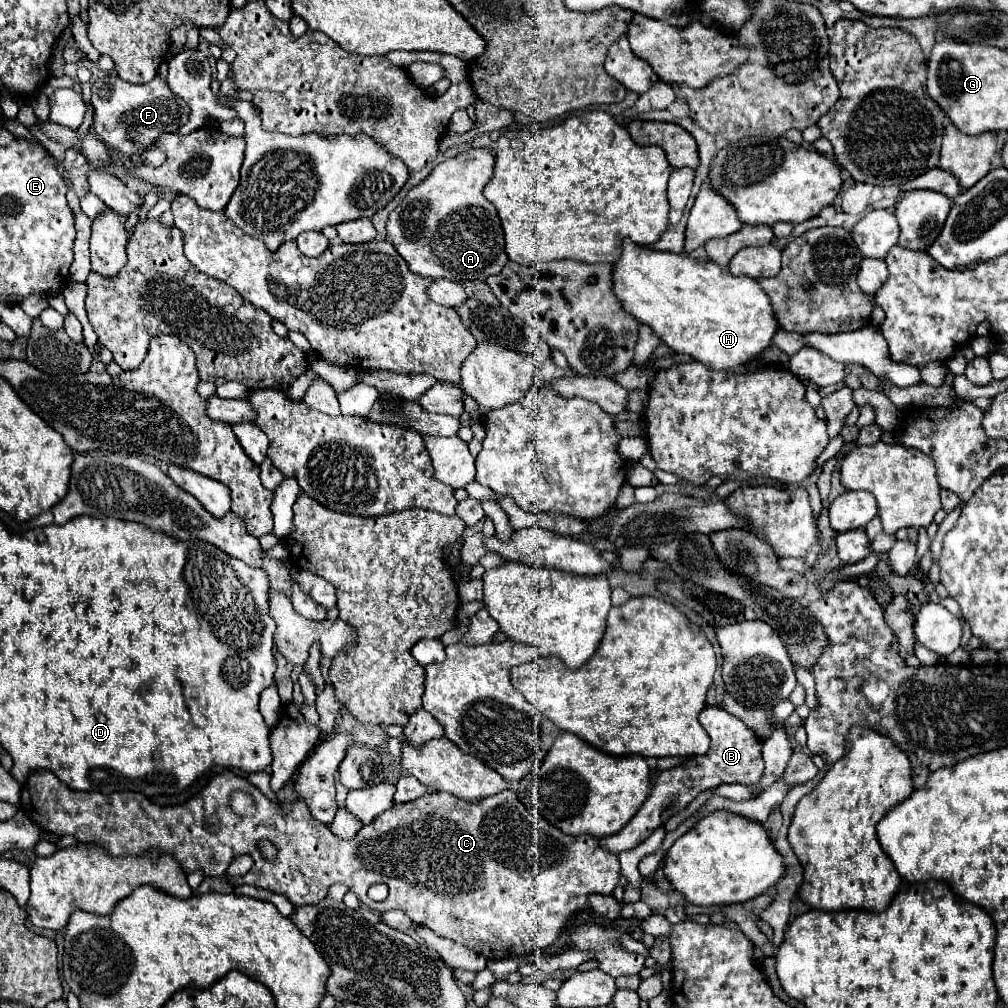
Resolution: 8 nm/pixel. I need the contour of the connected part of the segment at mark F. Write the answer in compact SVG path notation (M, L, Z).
M106 75L92 85L94 131L98 137L126 157L140 157L146 149L156 147L156 139L166 133L176 133L188 121L188 105L174 95L168 81L156 75L152 81L134 85L118 75Z

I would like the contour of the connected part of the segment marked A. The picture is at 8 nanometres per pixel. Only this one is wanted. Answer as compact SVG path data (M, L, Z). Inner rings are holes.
M490 149L458 153L438 163L390 213L386 223L388 239L414 273L458 283L484 281L488 275L498 275L508 263L498 213L482 193L492 179L494 161Z

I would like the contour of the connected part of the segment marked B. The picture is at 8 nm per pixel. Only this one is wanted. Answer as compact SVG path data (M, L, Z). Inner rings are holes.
M712 705L706 707L700 713L700 723L706 729L706 733L712 737L710 749L704 755L696 755L690 761L686 761L684 765L660 771L654 789L650 793L650 797L646 799L644 807L640 807L640 811L630 819L630 823L626 823L626 827L610 837L602 837L600 839L600 847L604 847L606 851L618 855L622 851L634 849L636 845L640 845L644 839L650 837L650 833L662 825L666 821L666 813L668 819L674 815L674 811L684 809L694 797L698 797L698 793L710 789L710 787L718 787L722 783L744 783L744 785L756 785L762 771L764 771L764 761L762 761L762 753L760 753L760 739L754 735L752 729L748 729L740 719L732 717L726 709Z

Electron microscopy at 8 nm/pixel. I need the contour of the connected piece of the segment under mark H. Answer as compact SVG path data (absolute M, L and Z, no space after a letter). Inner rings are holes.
M624 239L622 253L612 267L612 291L622 303L622 309L630 313L638 323L648 325L674 353L690 355L692 359L704 363L708 369L722 371L746 363L762 349L766 349L778 331L778 321L768 303L768 295L760 289L760 285L750 277L736 277L726 267L720 267L712 261L694 259L686 253L656 251Z

